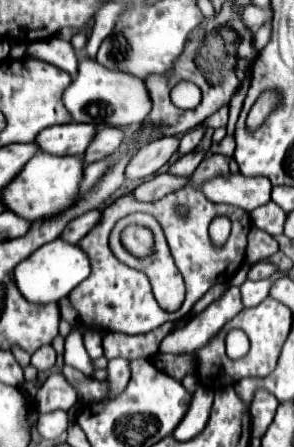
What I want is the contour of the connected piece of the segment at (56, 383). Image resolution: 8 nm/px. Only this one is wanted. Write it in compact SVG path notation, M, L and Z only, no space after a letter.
M51 374L43 386L37 390L37 412L51 412L51 410L69 410L79 400L77 390L67 382L63 374Z

